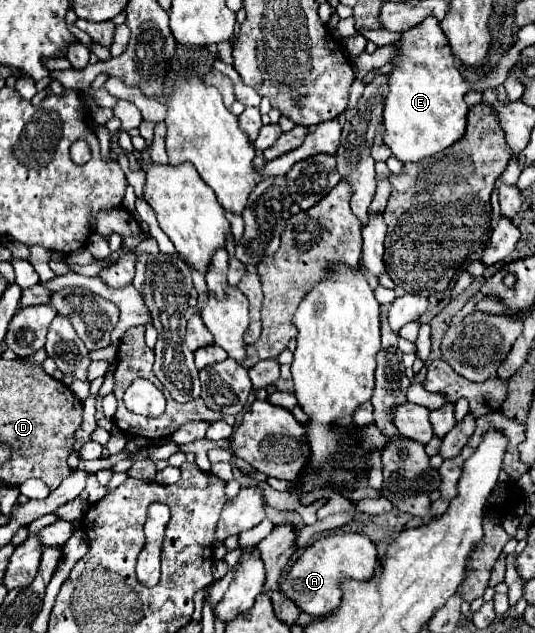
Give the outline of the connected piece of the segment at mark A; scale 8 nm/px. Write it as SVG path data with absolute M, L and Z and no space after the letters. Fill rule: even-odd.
M333 532L327 536L321 536L311 546L307 546L301 556L291 566L289 574L279 580L279 590L285 598L295 602L299 610L311 614L311 616L325 616L333 608L339 606L341 600L341 578L357 578L357 580L369 580L379 566L377 548L375 544L365 536L357 532Z

